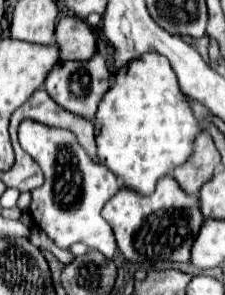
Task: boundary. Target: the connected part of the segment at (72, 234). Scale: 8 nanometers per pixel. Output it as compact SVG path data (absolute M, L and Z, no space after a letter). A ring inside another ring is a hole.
M24 119L18 127L18 139L22 149L40 165L44 173L44 185L30 191L30 215L36 227L40 227L60 249L68 249L72 243L84 243L112 259L116 251L116 239L112 237L112 229L102 219L100 211L106 201L110 201L120 191L114 173L94 163L70 129Z

